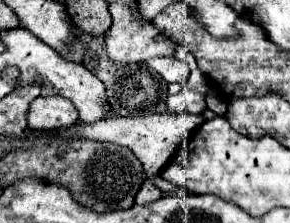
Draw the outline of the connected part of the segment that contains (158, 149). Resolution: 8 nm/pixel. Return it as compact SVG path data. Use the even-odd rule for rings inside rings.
M153 113L153 115L141 115L141 117L107 117L93 125L73 125L65 129L63 133L69 137L85 137L93 141L109 141L115 145L129 147L139 161L143 163L145 173L159 175L161 169L169 165L169 161L175 157L179 147L185 143L185 139L205 121L203 115L191 115L191 113Z

